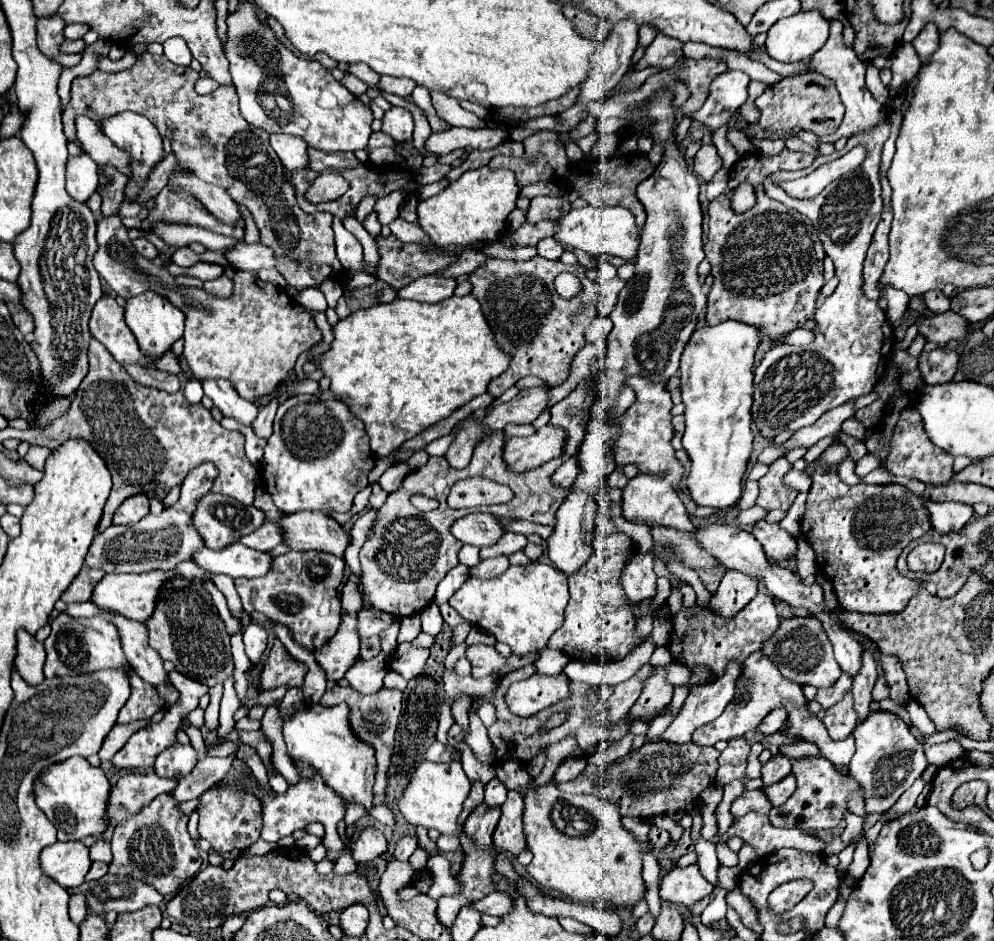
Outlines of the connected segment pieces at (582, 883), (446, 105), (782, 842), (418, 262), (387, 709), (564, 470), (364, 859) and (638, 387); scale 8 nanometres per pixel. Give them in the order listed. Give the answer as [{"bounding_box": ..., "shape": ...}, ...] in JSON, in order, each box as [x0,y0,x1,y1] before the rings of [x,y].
[{"bounding_box":[522,783,646,907],"shape":[[[548,783],[544,787],[526,791],[522,823],[526,845],[534,855],[526,869],[540,887],[558,891],[570,897],[574,903],[590,905],[598,899],[608,899],[612,907],[634,907],[644,897],[646,889],[642,881],[642,845],[622,827],[616,805],[602,803],[594,795],[562,793],[556,785]]]},{"bounding_box":[430,91,486,129],"shape":[[[432,91],[430,95],[432,95],[432,105],[434,105],[438,117],[442,117],[452,127],[472,127],[472,129],[486,127],[486,121],[476,117],[474,113],[462,109],[458,99],[454,99],[446,93],[440,93],[440,91]]]},{"bounding_box":[718,813,826,857],"shape":[[[748,813],[732,823],[732,827],[720,835],[718,843],[726,843],[730,837],[742,837],[744,843],[754,847],[758,857],[772,855],[782,847],[806,849],[806,851],[824,851],[826,843],[814,835],[806,835],[802,829],[780,829],[774,827],[766,815]]]},{"bounding_box":[376,235,458,291],"shape":[[[394,235],[384,241],[378,237],[376,241],[380,245],[380,265],[376,269],[378,279],[390,283],[396,291],[424,275],[440,273],[458,261],[456,255],[434,255],[422,245],[402,243]]]},{"bounding_box":[320,685,402,805],"shape":[[[336,685],[336,687],[328,689],[320,699],[322,707],[332,707],[332,705],[338,705],[338,703],[346,703],[348,709],[350,709],[348,723],[350,723],[352,733],[362,743],[366,743],[374,749],[374,755],[376,755],[376,783],[374,783],[372,793],[374,793],[374,805],[382,805],[384,797],[386,797],[388,767],[390,767],[390,757],[392,757],[392,751],[394,751],[394,735],[396,735],[396,729],[398,729],[398,717],[400,717],[400,707],[402,707],[402,691],[382,687],[376,693],[362,695],[362,693],[358,693],[350,687]]]},{"bounding_box":[554,457,580,487],"shape":[[[570,457],[560,465],[554,479],[556,479],[556,483],[560,483],[560,487],[570,487],[578,475],[580,475],[580,465],[578,465],[576,457]]]},{"bounding_box":[344,829,388,863],"shape":[[[366,829],[354,841],[344,844],[352,852],[352,857],[356,863],[370,863],[376,857],[382,857],[388,849],[384,835],[376,829]]]},{"bounding_box":[612,375,694,527],"shape":[[[632,375],[626,379],[626,383],[636,393],[636,401],[618,421],[620,435],[612,445],[612,453],[614,453],[616,467],[634,463],[642,469],[642,473],[630,479],[628,487],[622,489],[622,497],[624,497],[622,511],[624,515],[628,515],[628,519],[640,519],[640,521],[652,519],[654,523],[666,523],[668,527],[694,527],[674,489],[674,485],[680,483],[680,479],[686,475],[686,469],[674,457],[674,447],[670,445],[670,439],[674,435],[670,409],[674,405],[666,389],[666,381],[654,383],[646,377]]]}]

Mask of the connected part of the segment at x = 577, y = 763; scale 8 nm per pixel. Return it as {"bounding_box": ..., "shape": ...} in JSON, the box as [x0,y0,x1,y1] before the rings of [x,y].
{"bounding_box":[554,757,586,783],"shape":[[[572,757],[572,759],[566,759],[556,771],[554,771],[554,781],[556,783],[562,783],[562,781],[570,781],[574,779],[576,775],[580,775],[586,767],[586,759],[584,757]]]}

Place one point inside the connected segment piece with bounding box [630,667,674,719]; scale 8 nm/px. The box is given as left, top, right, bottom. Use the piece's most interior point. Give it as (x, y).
(657, 692)

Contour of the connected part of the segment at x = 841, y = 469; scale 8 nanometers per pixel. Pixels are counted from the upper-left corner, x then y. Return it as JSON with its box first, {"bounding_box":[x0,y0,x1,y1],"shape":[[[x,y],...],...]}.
{"bounding_box":[838,457,861,485],"shape":[[[846,457],[838,464],[838,475],[840,480],[847,485],[856,485],[861,482],[861,478],[854,473],[855,462]]]}

